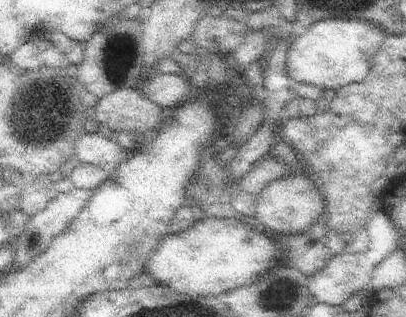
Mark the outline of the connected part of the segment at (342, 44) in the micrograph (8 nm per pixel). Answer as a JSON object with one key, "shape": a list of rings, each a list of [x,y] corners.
{"shape":[[[322,19],[310,29],[304,29],[292,41],[286,55],[286,73],[296,83],[322,87],[326,93],[354,83],[362,83],[380,51],[380,45],[388,39],[388,33],[372,21],[364,19]]]}

